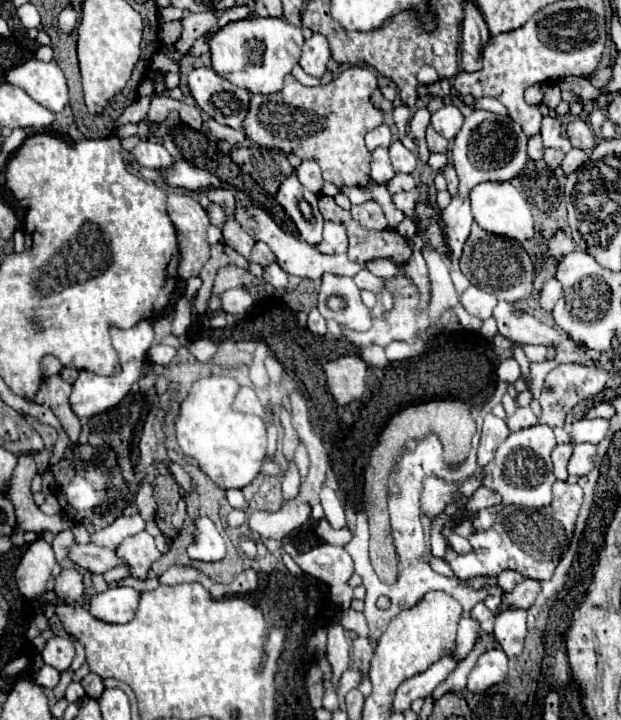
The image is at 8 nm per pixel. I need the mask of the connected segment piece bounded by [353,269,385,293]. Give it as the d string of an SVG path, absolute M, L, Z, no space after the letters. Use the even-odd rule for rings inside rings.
M367 269L359 271L359 273L353 277L353 281L355 281L355 285L357 285L359 289L367 289L367 291L371 291L371 293L377 293L377 291L385 285L379 277L375 277L373 273L369 273Z

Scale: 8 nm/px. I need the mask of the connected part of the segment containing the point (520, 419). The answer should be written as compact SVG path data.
M521 407L515 411L515 415L511 415L507 419L507 427L511 431L519 431L519 429L525 429L525 427L531 427L531 425L537 425L537 417L533 415L533 411L529 407Z

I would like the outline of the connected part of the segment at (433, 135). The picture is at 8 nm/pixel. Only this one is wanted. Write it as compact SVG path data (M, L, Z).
M427 127L427 145L431 153L447 153L449 151L449 141L441 137L433 127Z

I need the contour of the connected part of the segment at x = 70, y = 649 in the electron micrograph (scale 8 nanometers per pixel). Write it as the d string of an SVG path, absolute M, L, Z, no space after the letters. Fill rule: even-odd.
M51 637L41 653L43 661L59 671L67 671L75 657L75 647L69 637Z

